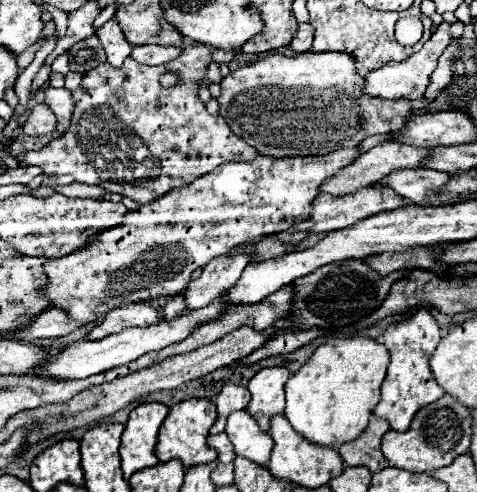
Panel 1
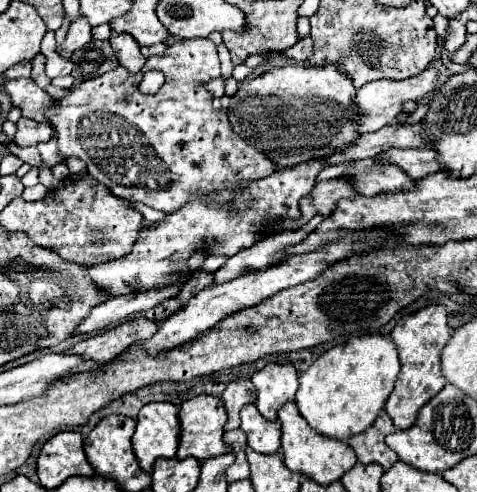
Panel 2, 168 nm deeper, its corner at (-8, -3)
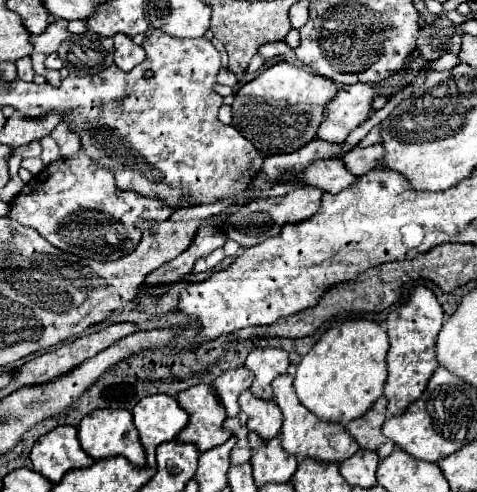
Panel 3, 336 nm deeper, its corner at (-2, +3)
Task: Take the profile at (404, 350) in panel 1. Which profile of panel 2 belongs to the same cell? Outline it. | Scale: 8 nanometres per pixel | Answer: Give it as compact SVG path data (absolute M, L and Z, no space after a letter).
M432 304L414 314L402 316L394 326L392 340L398 348L402 370L392 394L386 400L386 412L398 430L410 428L418 418L418 410L448 384L440 372L440 354L448 338L450 330L446 324L446 308L442 304Z

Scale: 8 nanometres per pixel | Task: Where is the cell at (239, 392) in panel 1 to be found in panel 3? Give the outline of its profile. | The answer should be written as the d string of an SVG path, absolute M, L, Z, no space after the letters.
M246 366L226 370L222 376L218 376L214 380L214 388L216 388L228 416L236 416L240 412L238 396L240 396L242 390L250 388L252 380L254 380L254 376Z

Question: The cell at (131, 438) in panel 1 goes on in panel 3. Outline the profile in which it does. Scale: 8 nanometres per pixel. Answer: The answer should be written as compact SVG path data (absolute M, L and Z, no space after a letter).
M166 394L146 396L134 408L134 424L140 432L140 442L146 450L146 462L156 466L156 448L162 442L170 442L188 424L188 414L180 408L176 398Z

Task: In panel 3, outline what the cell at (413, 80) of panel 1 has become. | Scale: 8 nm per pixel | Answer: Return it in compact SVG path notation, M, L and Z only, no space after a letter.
M372 84L338 86L336 96L324 106L324 120L316 132L318 140L344 142L348 134L366 122L374 110L370 106L376 88Z

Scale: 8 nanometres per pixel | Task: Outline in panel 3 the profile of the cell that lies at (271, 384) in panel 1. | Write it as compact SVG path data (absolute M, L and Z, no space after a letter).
M254 348L246 358L246 368L254 372L252 394L258 398L272 398L272 380L288 372L288 354L282 348Z

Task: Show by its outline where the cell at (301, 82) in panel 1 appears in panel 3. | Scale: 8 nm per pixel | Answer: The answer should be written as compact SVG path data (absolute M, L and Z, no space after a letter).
M288 62L274 64L234 94L232 124L266 156L294 152L314 138L314 132L322 122L322 108L326 106L326 100L334 96L336 88L338 86L332 80L312 74L310 70L296 68Z

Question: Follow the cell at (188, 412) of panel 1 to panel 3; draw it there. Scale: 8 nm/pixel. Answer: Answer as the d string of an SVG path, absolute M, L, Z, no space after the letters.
M198 384L180 392L178 404L190 414L188 426L176 436L178 442L196 444L200 452L206 452L232 436L232 432L222 428L226 412L212 386Z

